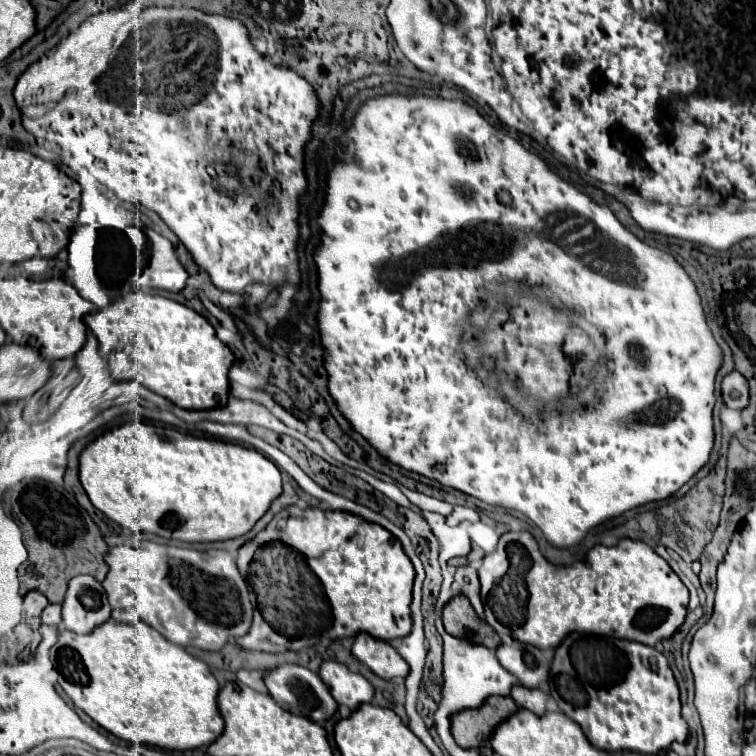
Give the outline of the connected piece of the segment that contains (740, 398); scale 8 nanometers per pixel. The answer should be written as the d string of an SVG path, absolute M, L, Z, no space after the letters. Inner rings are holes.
M736 370L722 378L722 400L728 408L744 408L748 404L748 382Z

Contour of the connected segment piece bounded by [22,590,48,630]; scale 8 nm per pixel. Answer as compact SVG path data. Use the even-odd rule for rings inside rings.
M32 590L24 596L24 612L22 612L22 620L38 620L36 624L30 624L30 630L32 626L40 626L40 612L44 610L44 606L48 604L46 596Z

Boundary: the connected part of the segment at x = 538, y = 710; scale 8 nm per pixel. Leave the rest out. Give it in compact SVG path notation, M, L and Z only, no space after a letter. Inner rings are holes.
M512 686L510 696L514 698L514 702L520 708L526 708L538 716L542 716L546 712L546 702L548 702L548 694L540 688L526 688L526 686Z

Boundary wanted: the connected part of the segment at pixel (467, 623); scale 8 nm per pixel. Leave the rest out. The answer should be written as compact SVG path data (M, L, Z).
M464 594L454 596L444 606L442 620L444 620L446 632L452 636L476 640L478 644L482 644L486 648L496 648L500 644L500 638L494 632L494 628L490 624L486 624L482 618L478 618L478 614L474 612L474 608L470 606L470 602Z

